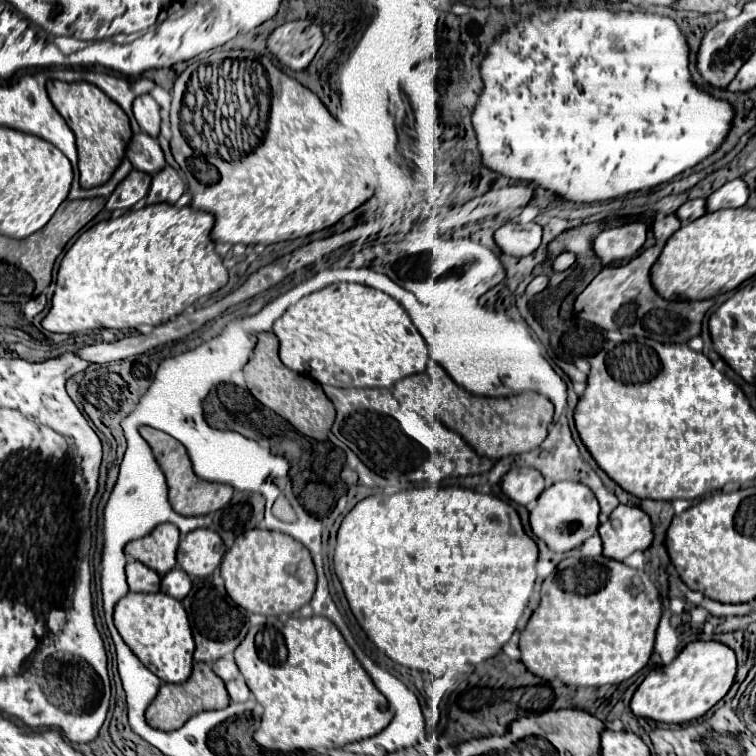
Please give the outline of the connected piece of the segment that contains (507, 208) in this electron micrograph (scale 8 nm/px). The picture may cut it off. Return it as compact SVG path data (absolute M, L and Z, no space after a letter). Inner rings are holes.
M513 184L505 188L493 188L467 204L453 208L449 212L451 226L465 226L469 222L481 222L485 218L493 218L501 212L513 212L517 208L527 206L535 196L533 184Z

